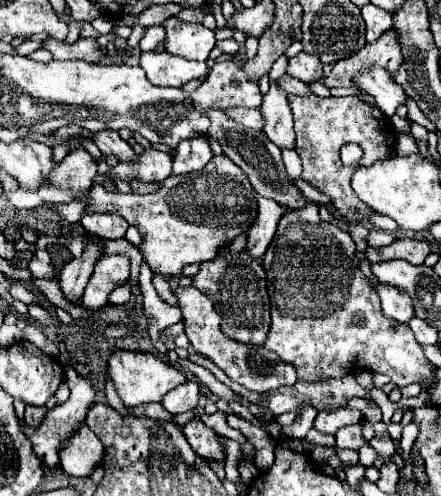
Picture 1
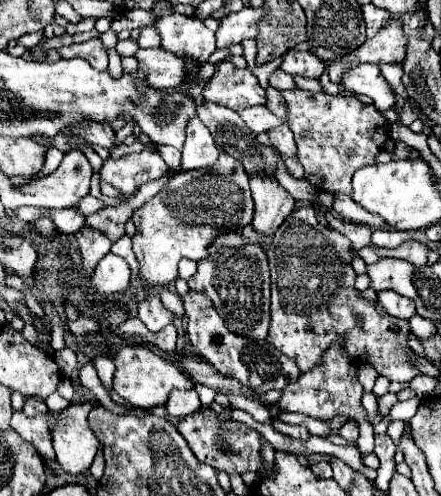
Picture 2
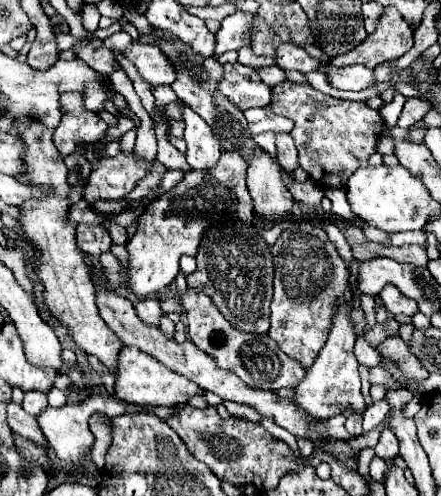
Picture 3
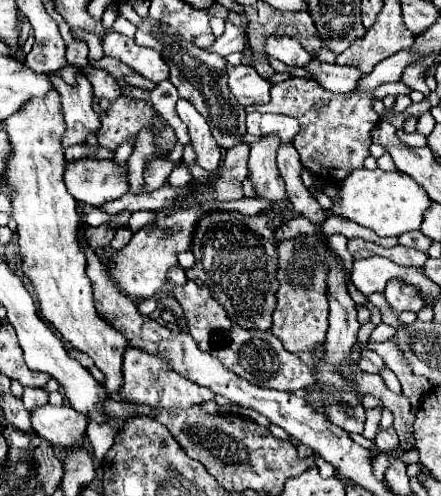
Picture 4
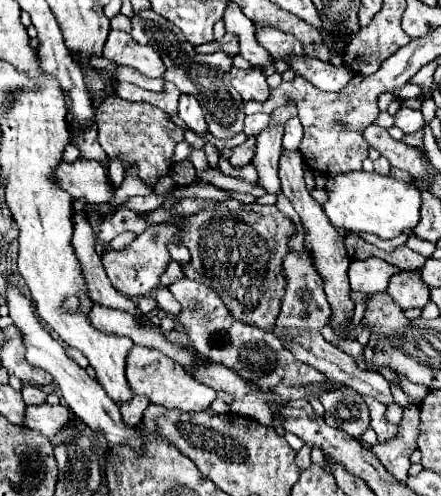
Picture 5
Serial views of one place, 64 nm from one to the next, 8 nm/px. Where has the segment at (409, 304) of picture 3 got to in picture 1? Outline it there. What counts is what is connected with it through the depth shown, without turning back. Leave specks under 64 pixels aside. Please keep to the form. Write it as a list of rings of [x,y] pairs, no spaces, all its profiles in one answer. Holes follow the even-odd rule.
[[[376,286],[376,292],[382,302],[382,310],[388,318],[394,318],[398,322],[408,322],[414,316],[412,300],[406,292],[392,288],[392,286]]]

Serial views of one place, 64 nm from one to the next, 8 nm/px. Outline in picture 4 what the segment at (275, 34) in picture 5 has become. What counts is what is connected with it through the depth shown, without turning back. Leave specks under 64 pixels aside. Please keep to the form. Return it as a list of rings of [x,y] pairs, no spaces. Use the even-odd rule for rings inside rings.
[[[268,36],[266,54],[292,66],[304,66],[312,60],[312,56],[300,46],[300,42],[292,40],[290,36]]]

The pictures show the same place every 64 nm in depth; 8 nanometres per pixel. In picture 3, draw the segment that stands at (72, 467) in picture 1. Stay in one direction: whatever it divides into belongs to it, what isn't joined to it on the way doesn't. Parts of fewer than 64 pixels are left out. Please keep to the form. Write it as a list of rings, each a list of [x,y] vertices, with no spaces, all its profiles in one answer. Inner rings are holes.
[[[102,392],[102,394],[94,394],[90,400],[80,402],[80,404],[66,404],[66,406],[62,406],[62,408],[50,408],[50,406],[48,406],[44,412],[40,412],[40,416],[36,416],[36,420],[38,420],[38,424],[40,424],[40,430],[42,430],[44,438],[48,440],[50,448],[56,452],[56,456],[58,456],[60,460],[70,462],[70,464],[82,464],[82,462],[86,462],[86,458],[90,456],[90,448],[92,448],[92,444],[94,444],[94,436],[90,430],[88,430],[88,418],[90,418],[90,414],[94,414],[94,412],[105,412],[107,417],[114,418],[124,414],[145,412],[154,414],[154,416],[158,416],[158,418],[164,420],[164,418],[168,418],[170,412],[176,412],[176,410],[178,410],[176,406],[149,406],[146,408],[139,405],[132,405],[131,407],[122,402],[120,398]]]

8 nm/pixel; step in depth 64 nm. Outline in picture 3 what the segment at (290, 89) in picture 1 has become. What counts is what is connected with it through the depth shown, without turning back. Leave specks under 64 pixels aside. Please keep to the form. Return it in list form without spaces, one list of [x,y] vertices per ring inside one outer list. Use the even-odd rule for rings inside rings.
[[[266,66],[260,72],[260,78],[268,84],[268,86],[276,86],[280,82],[284,82],[284,72],[278,66]]]

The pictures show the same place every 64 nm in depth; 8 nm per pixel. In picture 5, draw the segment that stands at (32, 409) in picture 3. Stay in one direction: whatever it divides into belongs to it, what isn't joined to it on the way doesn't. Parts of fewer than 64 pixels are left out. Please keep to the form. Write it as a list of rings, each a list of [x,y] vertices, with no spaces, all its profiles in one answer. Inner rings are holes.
[[[24,386],[22,388],[22,398],[26,404],[44,404],[46,402],[46,392],[42,392],[38,386]]]

